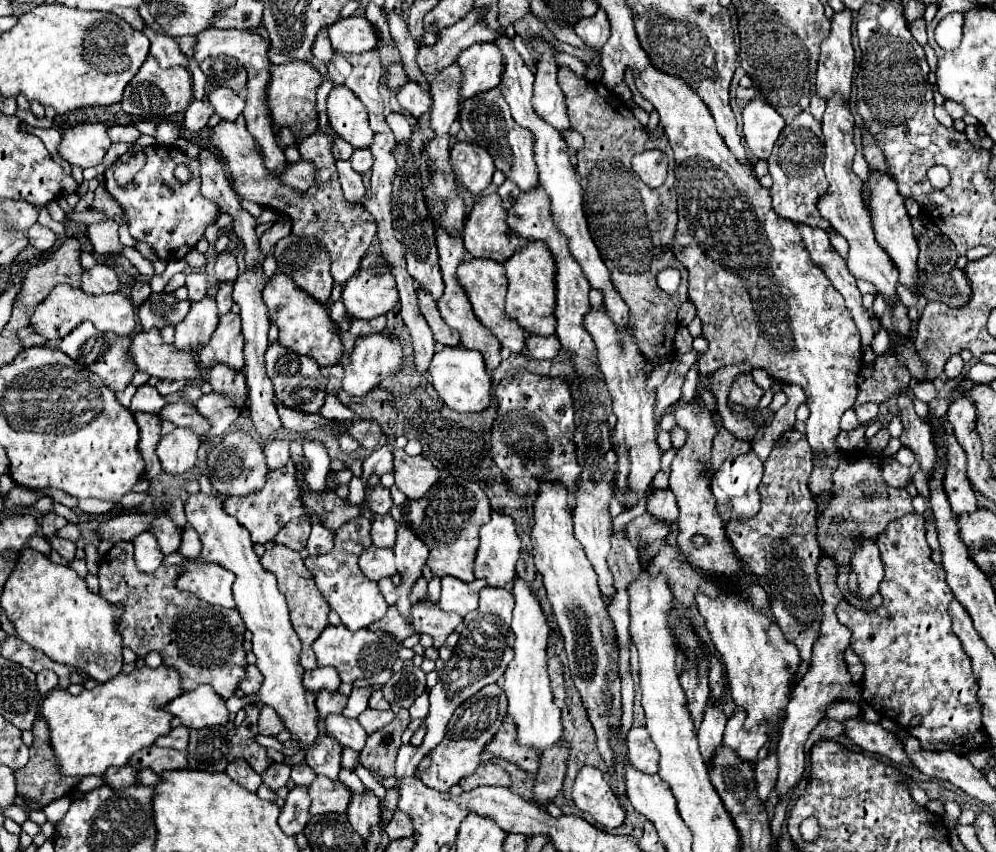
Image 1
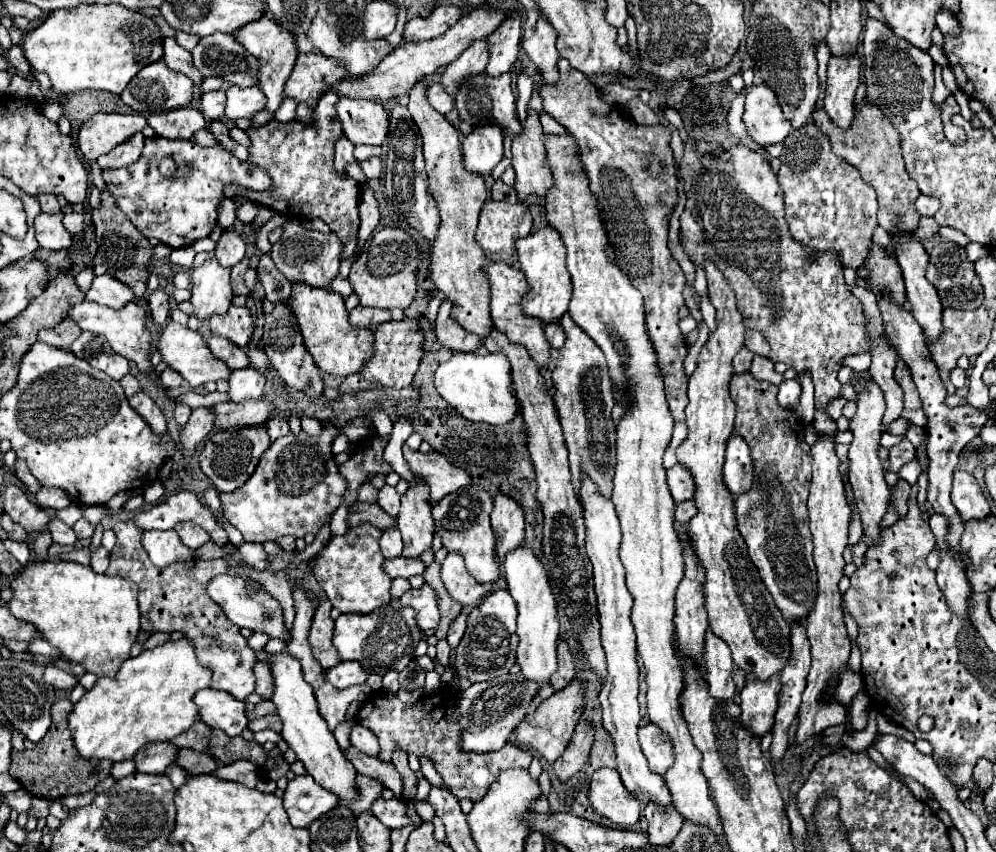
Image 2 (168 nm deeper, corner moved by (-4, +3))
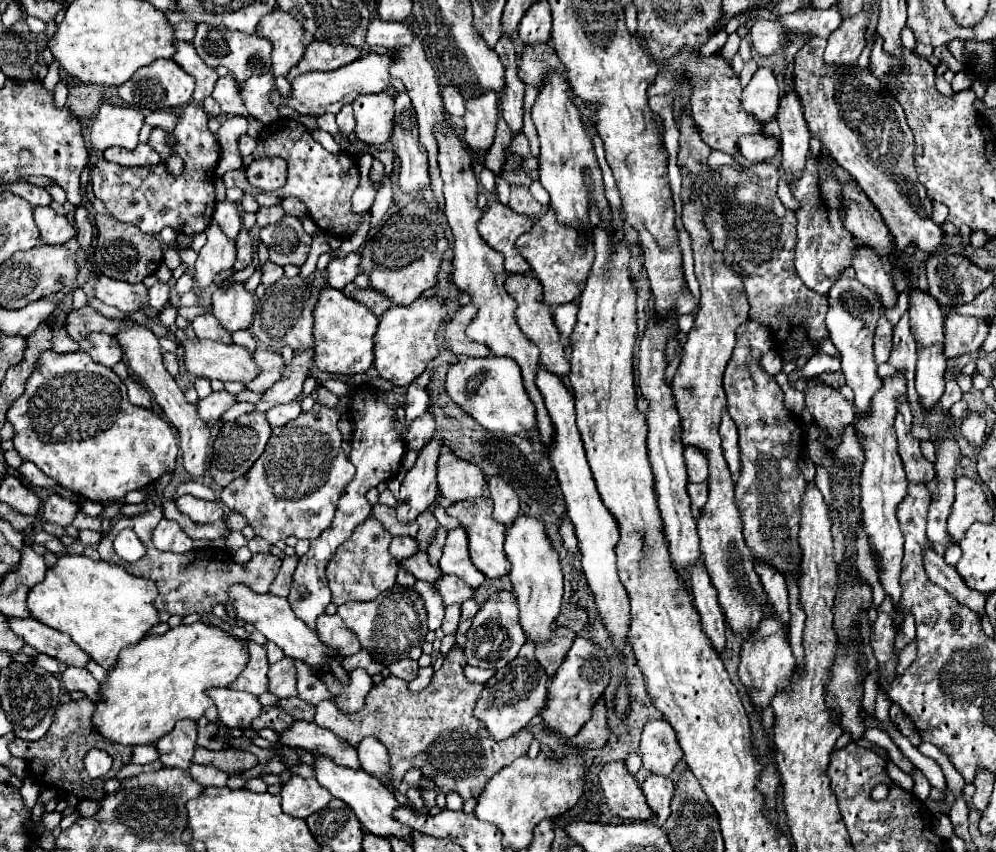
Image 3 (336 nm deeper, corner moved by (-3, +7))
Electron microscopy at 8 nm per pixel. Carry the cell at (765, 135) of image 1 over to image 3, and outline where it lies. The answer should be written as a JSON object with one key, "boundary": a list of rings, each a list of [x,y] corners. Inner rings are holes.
{"boundary":[[[759,67],[755,71],[749,85],[741,93],[741,105],[763,125],[777,115],[779,85],[775,73],[769,67]]]}

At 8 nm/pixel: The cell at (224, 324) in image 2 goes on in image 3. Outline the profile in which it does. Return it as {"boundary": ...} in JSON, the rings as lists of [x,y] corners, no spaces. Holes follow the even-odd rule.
{"boundary":[[[231,283],[213,291],[213,315],[227,331],[251,327],[255,313],[255,295],[245,289],[245,283]]]}

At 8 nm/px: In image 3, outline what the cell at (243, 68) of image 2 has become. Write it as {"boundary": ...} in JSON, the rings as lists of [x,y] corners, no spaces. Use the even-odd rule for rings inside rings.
{"boundary":[[[199,23],[193,45],[195,45],[199,57],[209,67],[225,65],[237,83],[243,83],[253,75],[263,75],[271,69],[271,41],[263,39],[259,35],[245,35],[239,31],[231,31],[227,27],[211,27],[207,23]]]}

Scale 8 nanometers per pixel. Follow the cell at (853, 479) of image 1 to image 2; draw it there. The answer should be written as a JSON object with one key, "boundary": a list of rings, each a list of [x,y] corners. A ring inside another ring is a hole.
{"boundary":[[[900,479],[900,483],[896,483],[890,491],[890,501],[900,517],[904,517],[908,511],[908,497],[910,497],[910,485]]]}

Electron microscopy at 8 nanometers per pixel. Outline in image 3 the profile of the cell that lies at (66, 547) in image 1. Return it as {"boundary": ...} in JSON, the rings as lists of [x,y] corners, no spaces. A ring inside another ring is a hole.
{"boundary":[[[57,493],[49,495],[47,501],[43,503],[43,517],[45,521],[51,521],[51,523],[57,523],[61,527],[69,527],[75,519],[79,511],[79,505],[73,503],[71,499],[65,499]]]}

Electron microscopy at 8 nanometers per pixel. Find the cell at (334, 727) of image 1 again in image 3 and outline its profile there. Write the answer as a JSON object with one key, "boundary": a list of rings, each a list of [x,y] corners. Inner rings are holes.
{"boundary":[[[365,737],[359,747],[359,763],[361,769],[367,771],[371,777],[377,777],[385,787],[391,789],[389,783],[389,753],[383,743],[379,743],[375,737]]]}

